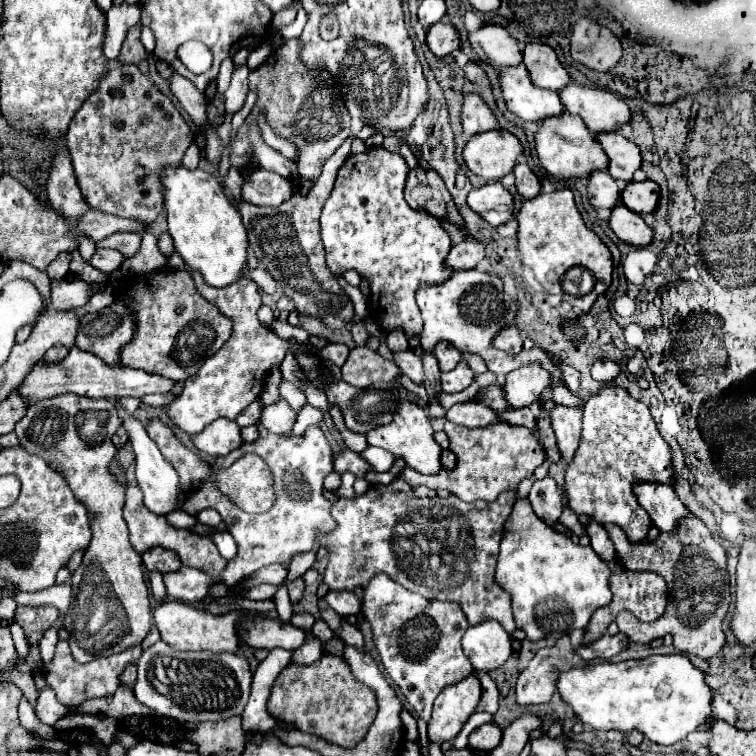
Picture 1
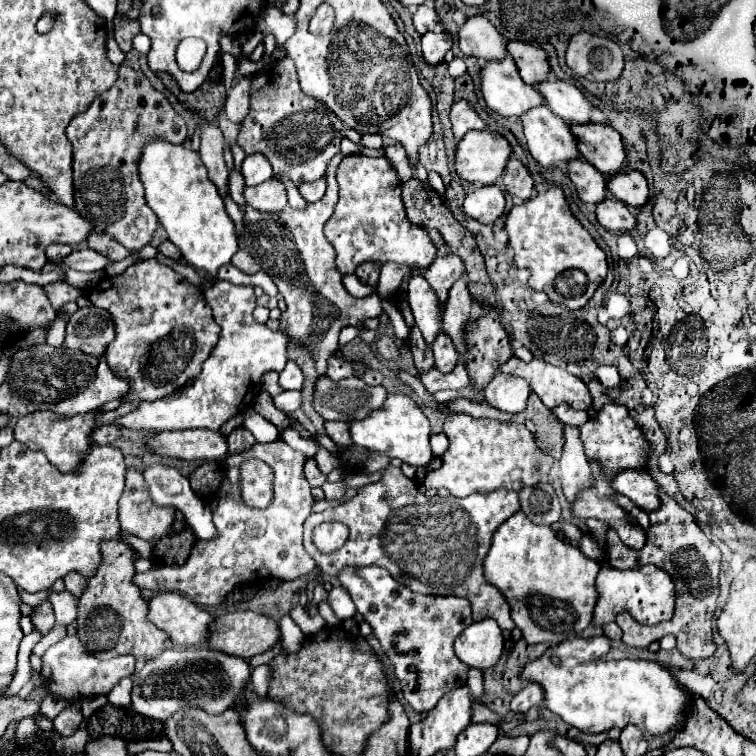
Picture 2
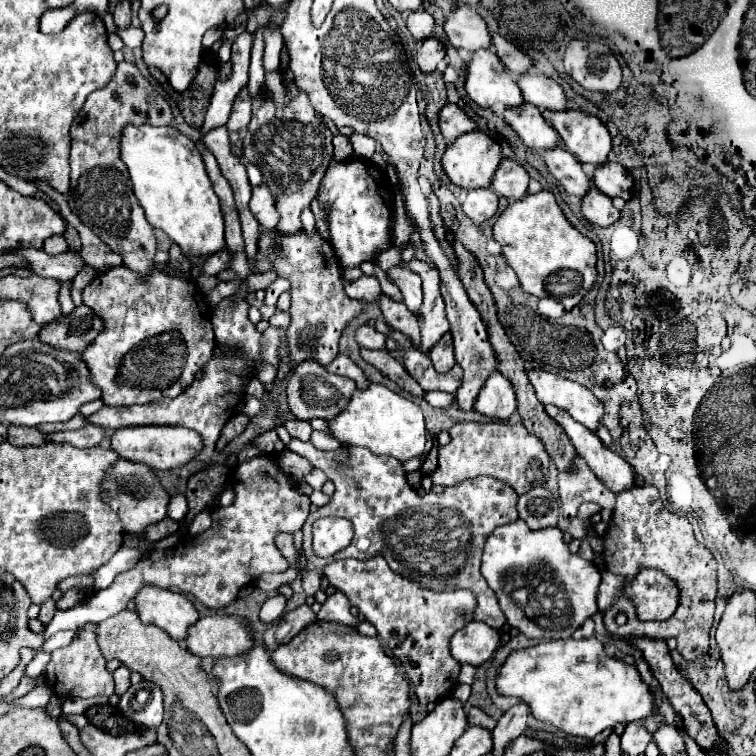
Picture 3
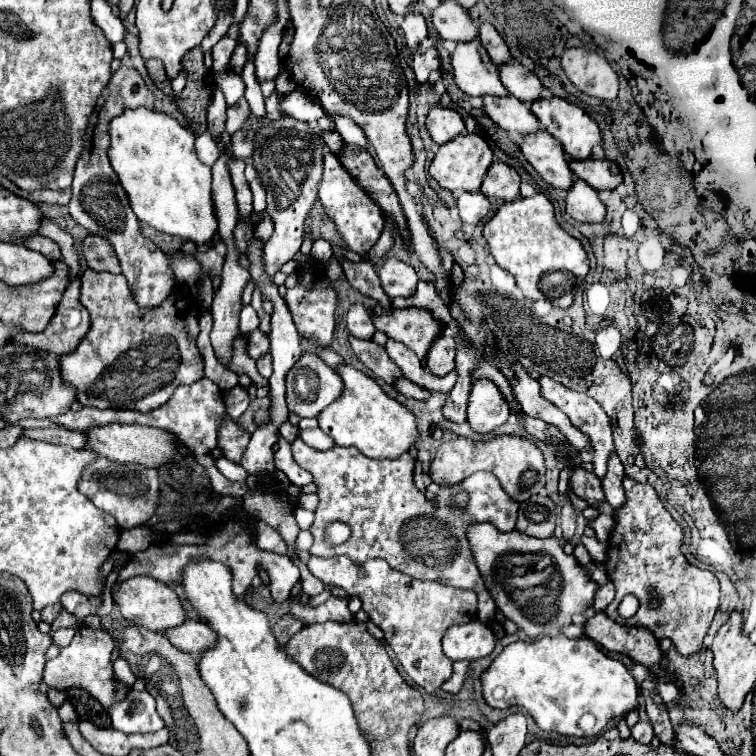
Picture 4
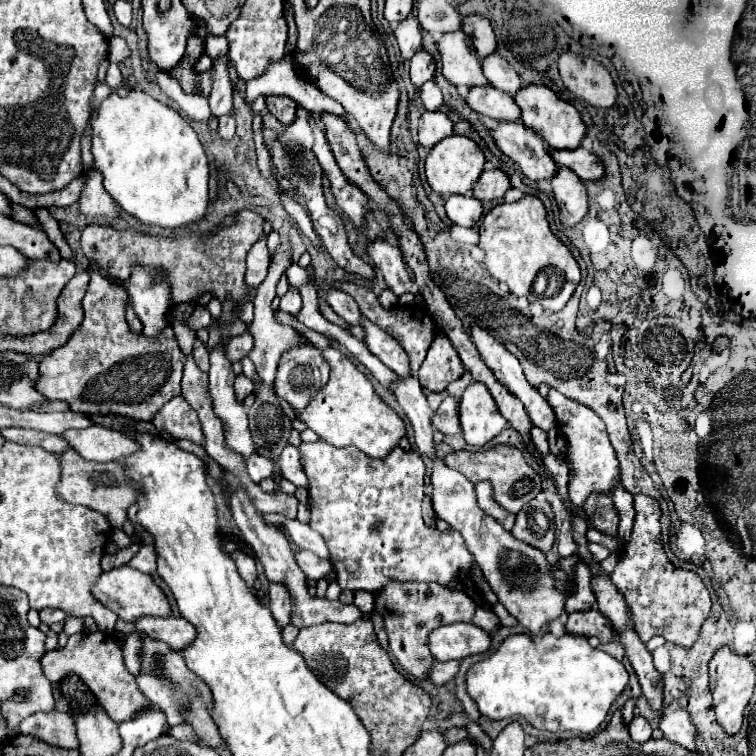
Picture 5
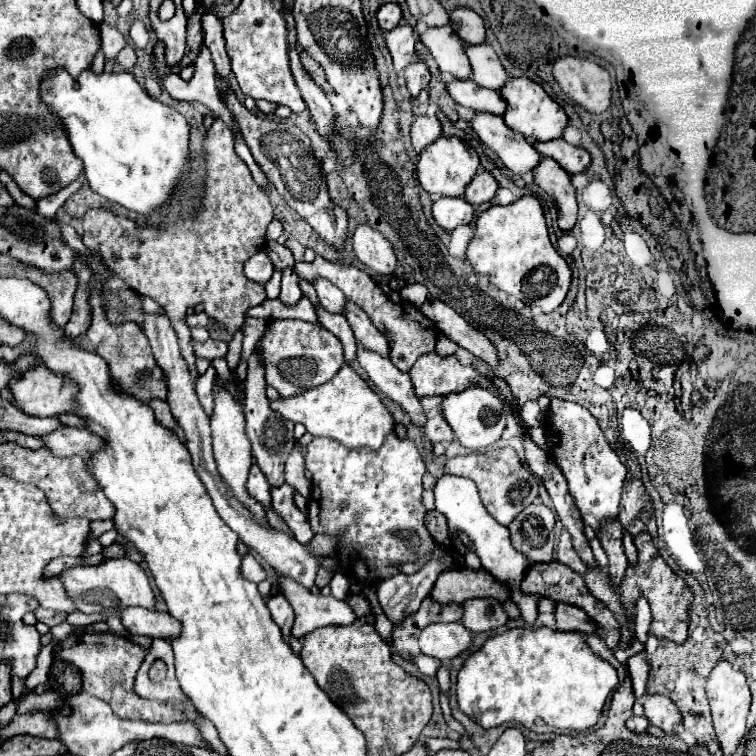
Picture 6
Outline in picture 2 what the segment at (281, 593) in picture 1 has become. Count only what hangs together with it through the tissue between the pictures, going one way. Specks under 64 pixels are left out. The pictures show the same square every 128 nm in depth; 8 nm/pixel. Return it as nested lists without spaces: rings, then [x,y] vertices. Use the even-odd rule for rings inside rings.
[[[290,616],[280,618],[280,632],[282,632],[282,652],[294,652],[306,638]],[[256,666],[250,674],[251,685],[258,694],[266,694],[268,692],[268,666]]]

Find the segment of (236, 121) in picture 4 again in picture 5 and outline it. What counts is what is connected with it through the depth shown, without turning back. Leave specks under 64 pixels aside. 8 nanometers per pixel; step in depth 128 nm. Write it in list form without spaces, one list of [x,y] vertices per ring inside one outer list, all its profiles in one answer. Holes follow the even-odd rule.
[[[234,114],[232,116],[220,116],[218,118],[220,120],[220,124],[218,124],[218,136],[222,138],[222,140],[232,140],[232,136],[234,136],[234,130],[236,130],[236,124],[234,124]]]

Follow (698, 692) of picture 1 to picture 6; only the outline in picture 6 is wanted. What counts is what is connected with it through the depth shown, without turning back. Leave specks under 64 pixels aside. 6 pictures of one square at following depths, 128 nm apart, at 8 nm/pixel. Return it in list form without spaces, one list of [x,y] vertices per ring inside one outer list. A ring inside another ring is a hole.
[[[548,626],[542,628],[512,628],[502,634],[492,634],[484,646],[470,654],[458,672],[456,698],[460,710],[478,726],[494,728],[504,722],[518,722],[524,728],[544,734],[552,730],[588,730],[604,708],[608,694],[616,688],[616,670],[602,658],[594,656],[590,646],[578,632],[560,632]]]

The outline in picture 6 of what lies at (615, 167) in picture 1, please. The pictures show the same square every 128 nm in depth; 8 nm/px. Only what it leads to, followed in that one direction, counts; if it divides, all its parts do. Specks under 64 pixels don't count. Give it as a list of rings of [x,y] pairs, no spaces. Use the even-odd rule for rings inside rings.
[[[512,78],[498,92],[500,92],[502,100],[508,104],[508,108],[502,116],[506,126],[520,132],[528,142],[532,142],[532,138],[546,142],[546,140],[554,140],[554,138],[562,136],[562,130],[566,128],[568,118],[566,118],[564,110],[544,92],[544,88],[540,84],[536,84],[528,78]]]

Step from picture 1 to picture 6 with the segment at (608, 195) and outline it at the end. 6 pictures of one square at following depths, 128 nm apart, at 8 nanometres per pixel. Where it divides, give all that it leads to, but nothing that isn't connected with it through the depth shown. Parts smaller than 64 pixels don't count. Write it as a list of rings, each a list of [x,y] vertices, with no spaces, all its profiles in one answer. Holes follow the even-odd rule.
[[[476,112],[468,124],[480,136],[480,140],[498,154],[504,166],[516,174],[530,172],[532,164],[536,164],[540,158],[534,146],[518,132],[504,128],[504,120],[500,120],[496,114]]]

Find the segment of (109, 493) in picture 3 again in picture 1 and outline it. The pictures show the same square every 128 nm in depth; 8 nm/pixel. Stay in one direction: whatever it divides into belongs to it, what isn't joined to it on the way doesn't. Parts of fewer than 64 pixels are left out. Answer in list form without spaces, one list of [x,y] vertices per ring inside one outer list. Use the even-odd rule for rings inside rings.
[[[126,484],[126,500],[124,500],[124,520],[128,524],[128,530],[130,530],[130,542],[132,546],[136,548],[136,552],[144,554],[146,550],[154,548],[154,546],[162,546],[166,550],[174,550],[182,564],[188,564],[188,566],[194,566],[194,568],[200,568],[212,576],[216,576],[216,572],[222,572],[224,570],[224,564],[226,560],[216,552],[216,546],[212,544],[212,540],[208,536],[196,536],[192,534],[190,530],[180,530],[180,528],[174,528],[166,522],[166,516],[158,516],[154,512],[150,512],[144,502],[142,502],[142,492],[138,488],[138,484]]]

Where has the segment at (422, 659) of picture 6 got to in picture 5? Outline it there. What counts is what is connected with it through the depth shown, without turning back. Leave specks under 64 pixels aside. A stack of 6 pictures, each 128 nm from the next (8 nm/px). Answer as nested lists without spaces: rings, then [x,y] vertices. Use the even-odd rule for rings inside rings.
[[[434,662],[432,670],[428,672],[428,678],[434,680],[436,684],[446,684],[452,680],[458,672],[458,662]]]

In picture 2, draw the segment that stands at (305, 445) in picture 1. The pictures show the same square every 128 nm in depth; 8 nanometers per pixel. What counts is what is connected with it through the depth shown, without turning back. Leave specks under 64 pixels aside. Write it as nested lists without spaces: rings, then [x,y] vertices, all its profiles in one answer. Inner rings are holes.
[[[282,440],[270,444],[256,444],[254,448],[226,458],[226,478],[218,490],[218,506],[212,512],[216,524],[216,538],[198,540],[188,556],[188,560],[178,566],[154,566],[144,574],[134,576],[134,584],[140,590],[154,592],[180,592],[188,600],[202,606],[220,606],[226,600],[226,594],[234,587],[251,583],[256,578],[280,578],[294,580],[314,568],[314,560],[304,552],[302,546],[302,524],[312,512],[312,494],[310,484],[304,478],[306,458],[300,452],[292,452]],[[244,460],[262,460],[274,472],[274,500],[268,508],[250,508],[240,498],[240,462]]]

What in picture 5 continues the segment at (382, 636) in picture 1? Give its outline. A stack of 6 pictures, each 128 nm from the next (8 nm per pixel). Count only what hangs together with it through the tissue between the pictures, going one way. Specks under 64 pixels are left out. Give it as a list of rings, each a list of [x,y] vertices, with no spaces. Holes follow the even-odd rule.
[[[298,550],[294,554],[294,558],[296,558],[296,564],[302,568],[302,572],[306,574],[308,580],[320,580],[332,568],[332,564],[328,560],[322,560],[314,552],[308,552],[308,550]],[[396,582],[376,592],[376,612],[384,616],[384,626],[390,640],[390,650],[404,670],[416,678],[426,678],[434,660],[428,652],[428,632],[442,624],[470,622],[476,610],[474,600],[464,590],[452,590],[440,584],[426,582]]]

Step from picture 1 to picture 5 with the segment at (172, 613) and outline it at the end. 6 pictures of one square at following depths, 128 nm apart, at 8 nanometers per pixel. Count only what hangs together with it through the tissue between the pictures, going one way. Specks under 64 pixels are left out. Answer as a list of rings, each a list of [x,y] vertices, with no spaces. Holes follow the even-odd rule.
[[[120,566],[110,572],[102,572],[96,584],[92,586],[92,596],[110,608],[118,618],[132,622],[140,616],[170,616],[170,604],[164,592],[154,584],[150,574],[144,574],[132,566]]]

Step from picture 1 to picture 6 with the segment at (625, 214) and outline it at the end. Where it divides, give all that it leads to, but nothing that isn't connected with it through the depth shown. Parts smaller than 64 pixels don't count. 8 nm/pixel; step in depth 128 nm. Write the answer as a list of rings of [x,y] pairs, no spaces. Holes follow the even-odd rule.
[[[540,158],[538,166],[532,170],[532,176],[534,182],[556,200],[560,230],[570,232],[576,224],[578,204],[568,172],[564,172],[552,158]]]

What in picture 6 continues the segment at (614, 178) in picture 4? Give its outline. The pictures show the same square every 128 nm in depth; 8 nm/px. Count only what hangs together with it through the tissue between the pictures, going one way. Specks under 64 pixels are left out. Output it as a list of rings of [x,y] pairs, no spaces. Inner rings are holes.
[[[562,138],[548,140],[548,142],[534,142],[534,148],[542,156],[554,158],[568,174],[582,172],[590,164],[590,156],[588,156],[588,152],[584,152],[584,148],[572,146],[566,140],[562,140]]]

